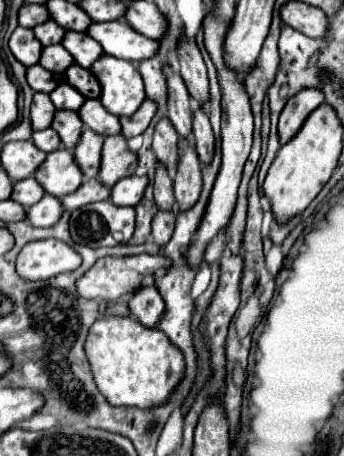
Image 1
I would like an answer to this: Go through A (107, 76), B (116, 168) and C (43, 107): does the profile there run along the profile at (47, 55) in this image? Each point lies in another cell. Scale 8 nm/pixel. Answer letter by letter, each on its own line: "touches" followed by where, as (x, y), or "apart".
A: apart
B: apart
C: apart

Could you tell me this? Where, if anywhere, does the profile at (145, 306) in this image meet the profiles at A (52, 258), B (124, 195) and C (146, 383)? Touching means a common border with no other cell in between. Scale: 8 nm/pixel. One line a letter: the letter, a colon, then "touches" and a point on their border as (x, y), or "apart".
A: apart
B: apart
C: touches (142, 324)

